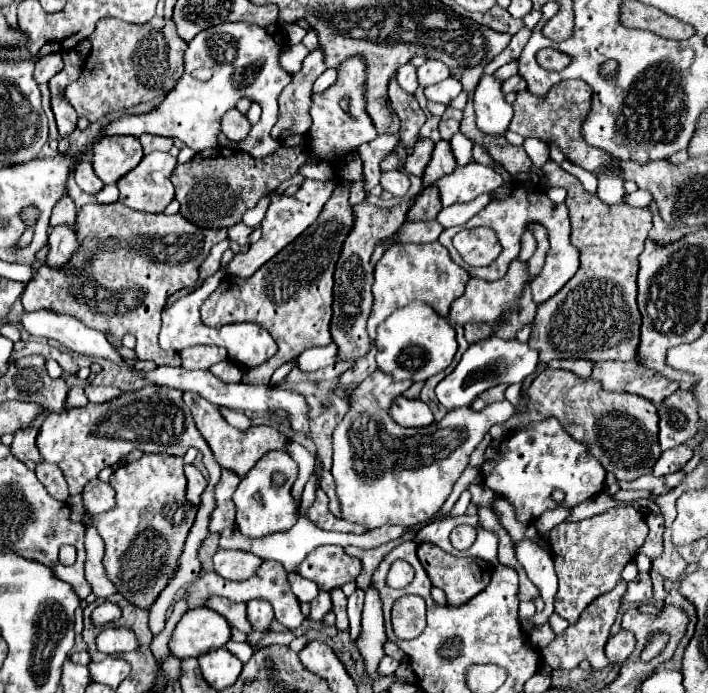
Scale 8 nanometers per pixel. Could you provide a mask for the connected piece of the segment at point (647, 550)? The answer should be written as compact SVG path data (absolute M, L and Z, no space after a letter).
M648 514L646 516L646 524L648 525L649 533L644 544L642 544L642 548L640 548L640 552L646 554L653 561L664 550L664 546L662 546L662 532L664 532L662 516L660 514Z

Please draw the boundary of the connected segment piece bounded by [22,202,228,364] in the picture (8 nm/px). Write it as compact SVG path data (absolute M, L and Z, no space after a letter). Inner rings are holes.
M114 202L114 204L88 204L88 206L82 206L80 212L78 212L78 218L76 218L76 238L80 240L80 250L76 250L76 254L68 260L68 266L64 266L64 270L52 270L52 266L48 264L42 264L38 270L36 270L36 276L26 284L26 292L22 294L22 306L24 310L52 310L52 312L58 312L58 314L72 314L74 318L78 318L80 322L84 322L88 328L96 328L96 330L102 330L104 334L110 334L112 338L124 338L126 334L132 334L136 336L136 358L138 360L154 360L156 364L166 364L166 358L168 358L168 352L164 352L160 346L158 346L158 332L160 332L160 314L162 314L162 308L168 300L170 294L182 290L182 288L192 288L198 280L198 266L202 264L202 260L208 256L210 248L218 242L222 242L224 238L228 236L228 230L208 230L208 228L198 228L194 224L190 224L186 218L182 218L180 214L146 214L146 212L136 212L136 210L130 210L126 206L122 206L120 202Z

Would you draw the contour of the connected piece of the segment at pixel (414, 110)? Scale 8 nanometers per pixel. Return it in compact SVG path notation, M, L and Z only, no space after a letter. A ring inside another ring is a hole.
M390 80L390 90L388 90L388 98L392 102L394 112L400 118L400 144L406 148L406 152L412 152L416 136L422 128L422 124L426 122L426 116L422 112L422 108L418 106L416 98L408 92L404 92L396 80Z

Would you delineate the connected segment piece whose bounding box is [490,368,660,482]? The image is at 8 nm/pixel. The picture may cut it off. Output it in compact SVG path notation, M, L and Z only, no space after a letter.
M546 368L534 378L526 390L528 406L526 412L514 414L506 424L496 424L490 428L494 442L500 442L506 434L524 428L532 422L546 418L558 418L562 428L578 442L586 444L590 454L600 460L600 464L616 474L616 478L632 482L644 474L652 472L652 466L660 458L658 444L658 412L652 402L634 394L610 394L592 378L578 378L566 370Z

